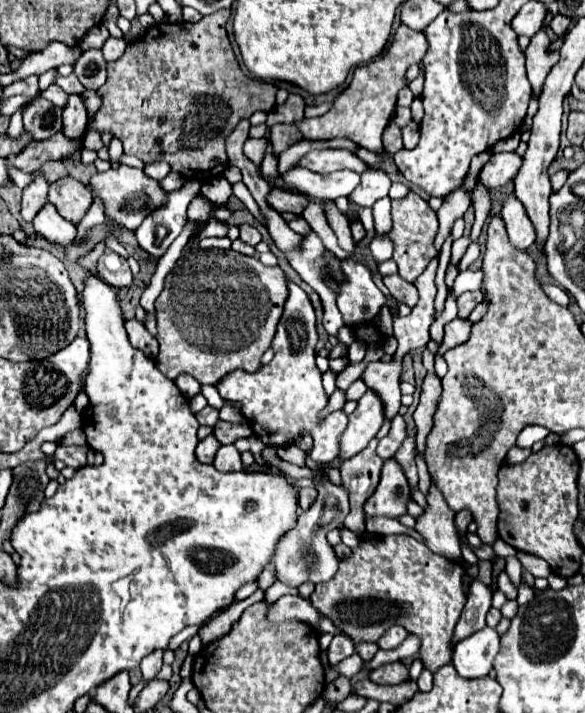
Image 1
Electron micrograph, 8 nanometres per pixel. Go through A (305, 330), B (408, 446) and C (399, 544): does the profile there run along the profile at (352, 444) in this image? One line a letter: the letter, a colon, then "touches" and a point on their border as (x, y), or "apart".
A: touches (340, 436)
B: apart
C: apart

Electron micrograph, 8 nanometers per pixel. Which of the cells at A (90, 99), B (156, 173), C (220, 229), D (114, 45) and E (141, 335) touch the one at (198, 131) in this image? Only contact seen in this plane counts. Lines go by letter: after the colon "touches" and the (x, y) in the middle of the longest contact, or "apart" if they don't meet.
A: touches (99, 107)
B: touches (162, 161)
C: apart
D: touches (119, 57)
E: apart

